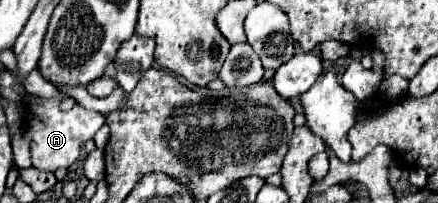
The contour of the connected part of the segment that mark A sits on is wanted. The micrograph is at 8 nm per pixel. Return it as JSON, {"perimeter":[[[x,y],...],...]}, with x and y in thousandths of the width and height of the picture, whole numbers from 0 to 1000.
{"perimeter":[[[82,483],[55,512],[55,611],[68,650],[68,778],[78,828],[123,847],[132,828],[160,828],[174,798],[192,700],[210,690],[237,611],[237,571],[187,522],[137,542],[137,483]]]}

